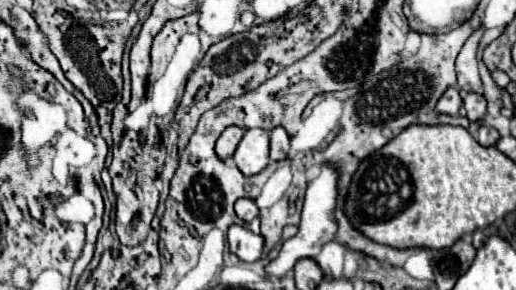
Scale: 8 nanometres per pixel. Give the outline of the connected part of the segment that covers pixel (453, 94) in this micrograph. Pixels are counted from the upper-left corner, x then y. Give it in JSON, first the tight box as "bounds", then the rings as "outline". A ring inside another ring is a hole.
{"bounds":[437,88,461,116],"outline":[[[447,88],[447,92],[439,98],[437,102],[437,112],[439,114],[449,114],[449,116],[457,116],[459,114],[459,108],[461,108],[461,96],[455,88]]]}

